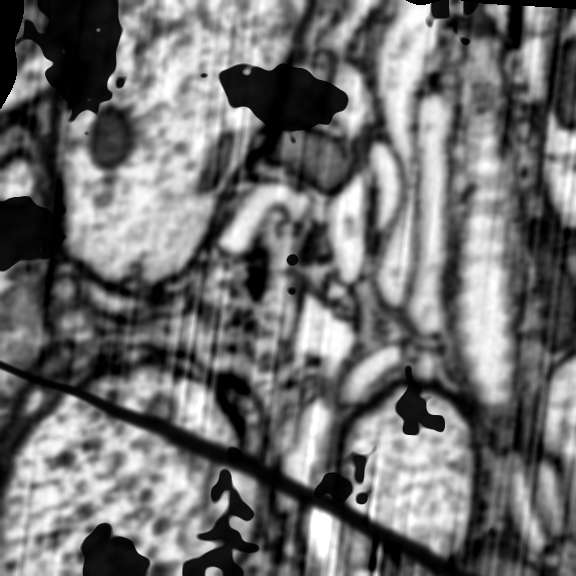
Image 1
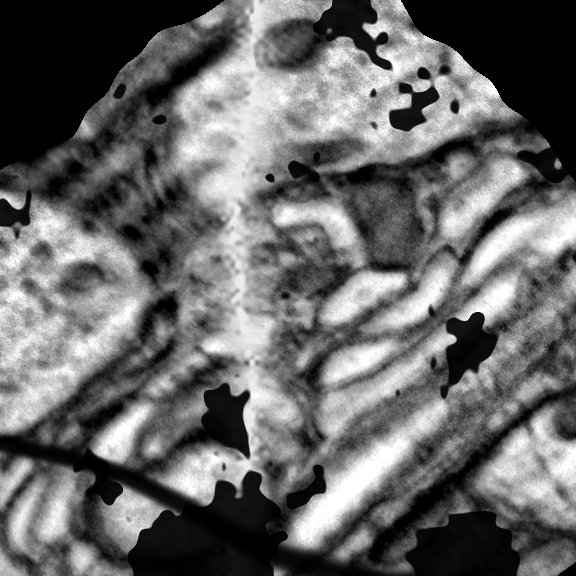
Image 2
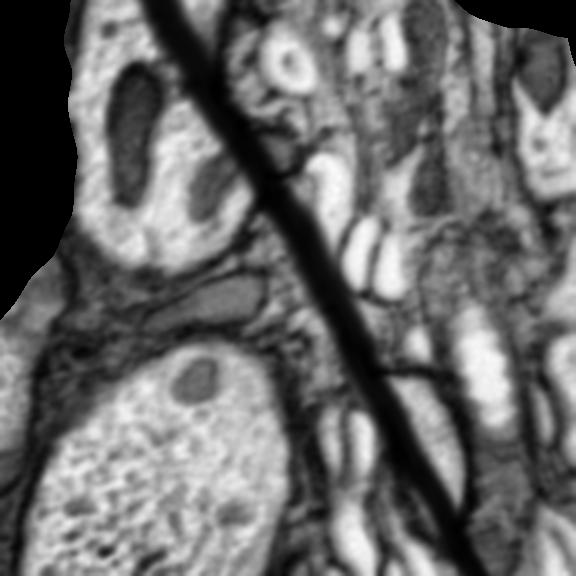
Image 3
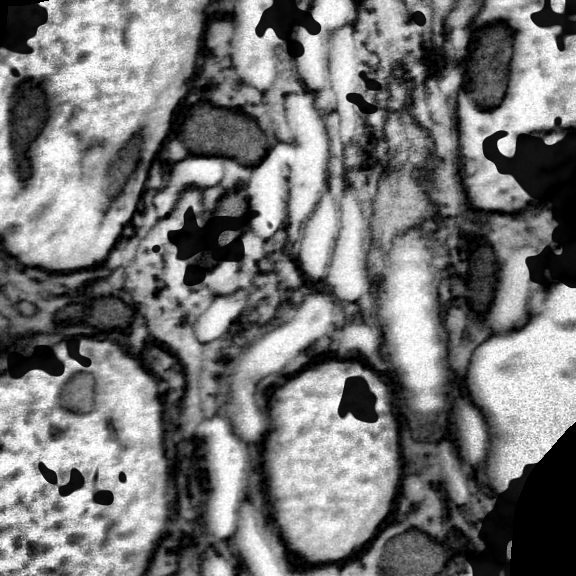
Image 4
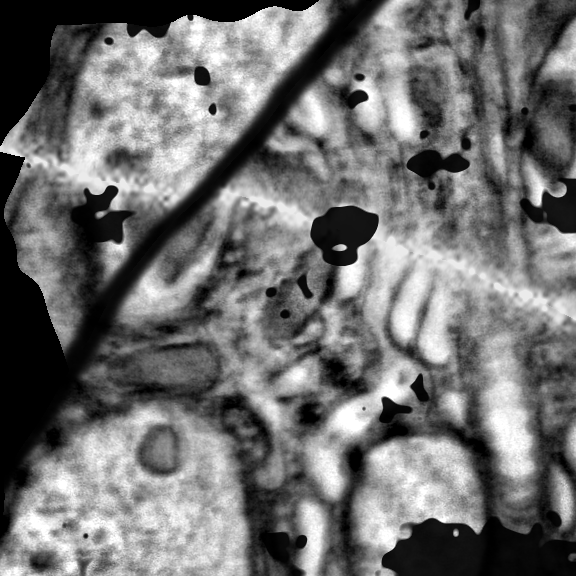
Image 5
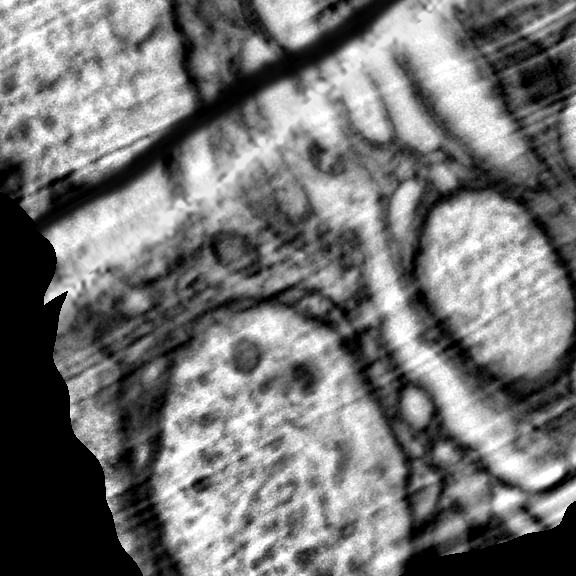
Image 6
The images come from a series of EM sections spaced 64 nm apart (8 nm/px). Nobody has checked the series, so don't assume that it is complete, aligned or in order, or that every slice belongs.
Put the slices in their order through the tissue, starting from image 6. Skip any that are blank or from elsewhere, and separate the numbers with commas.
6, 1, 2, 4, 5, 3

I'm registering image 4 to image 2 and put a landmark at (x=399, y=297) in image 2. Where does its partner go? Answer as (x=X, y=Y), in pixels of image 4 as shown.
(x=295, y=160)

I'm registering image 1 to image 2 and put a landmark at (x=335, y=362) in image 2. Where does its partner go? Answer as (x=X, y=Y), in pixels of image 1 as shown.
(x=386, y=288)

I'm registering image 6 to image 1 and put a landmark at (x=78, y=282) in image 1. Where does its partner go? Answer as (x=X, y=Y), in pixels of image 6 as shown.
(x=108, y=294)

